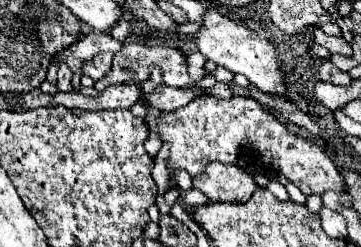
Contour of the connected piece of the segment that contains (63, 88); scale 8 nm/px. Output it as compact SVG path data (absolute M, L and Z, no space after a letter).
M60 64L60 68L58 68L56 88L58 88L58 92L70 92L70 70L66 64Z

